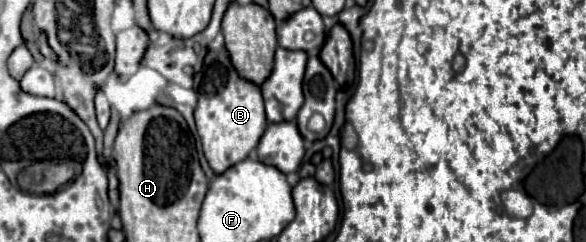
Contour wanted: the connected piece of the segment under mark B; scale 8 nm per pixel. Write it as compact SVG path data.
M211 49L207 53L203 71L195 75L195 89L199 91L195 125L203 143L203 153L215 175L221 175L233 167L233 163L247 159L249 153L259 145L259 139L267 127L263 96L257 85L237 75L225 49Z

